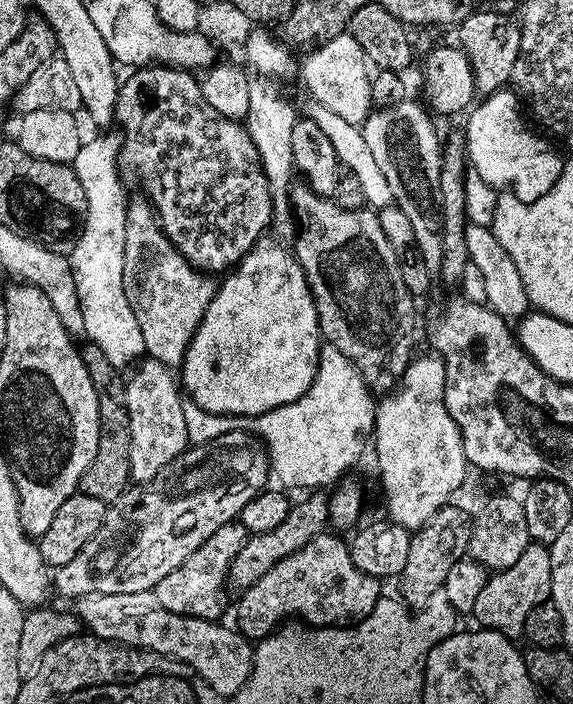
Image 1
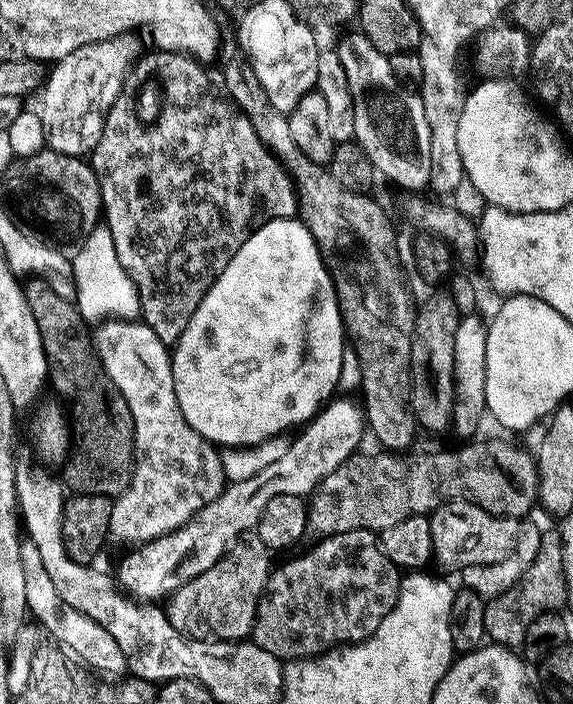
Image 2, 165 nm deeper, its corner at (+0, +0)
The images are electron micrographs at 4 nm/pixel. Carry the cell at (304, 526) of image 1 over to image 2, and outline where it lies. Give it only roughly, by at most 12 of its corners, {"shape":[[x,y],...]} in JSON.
{"shape":[[472,438],[408,464],[351,456],[316,487],[309,537],[377,534],[445,500],[524,518],[531,451]]}

